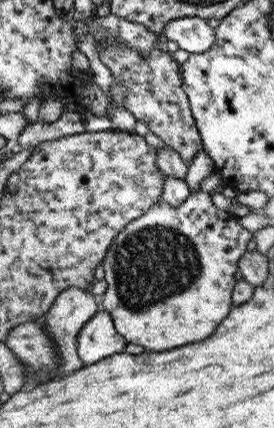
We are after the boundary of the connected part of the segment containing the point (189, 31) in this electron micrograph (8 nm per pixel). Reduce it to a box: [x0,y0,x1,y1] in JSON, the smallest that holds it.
[163,17,217,54]

